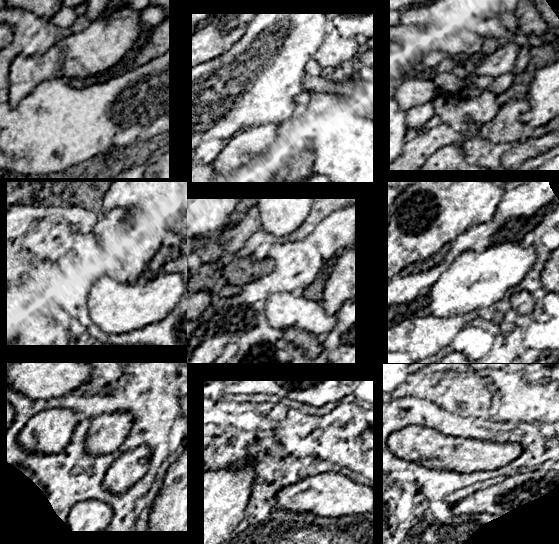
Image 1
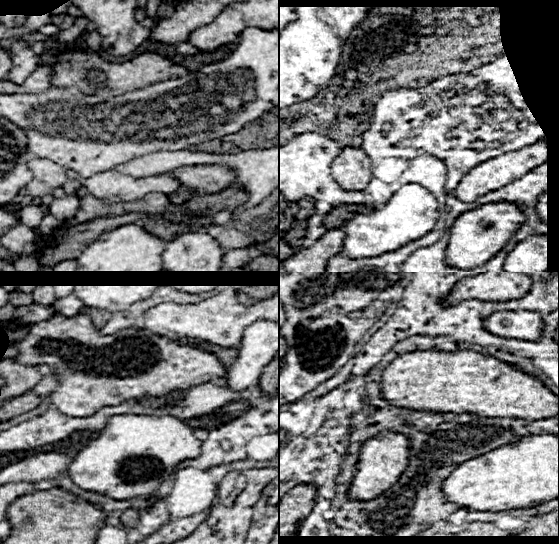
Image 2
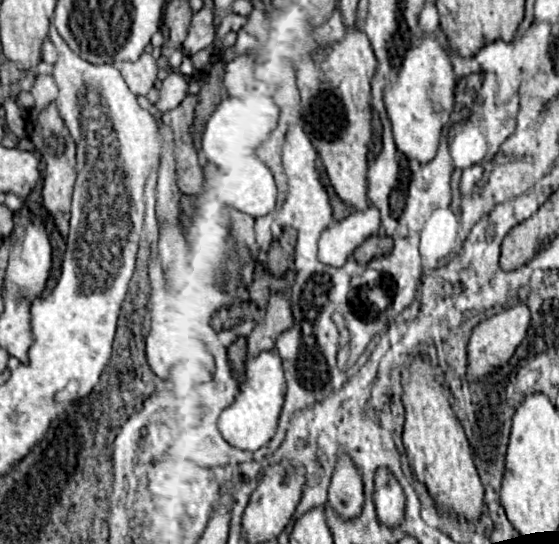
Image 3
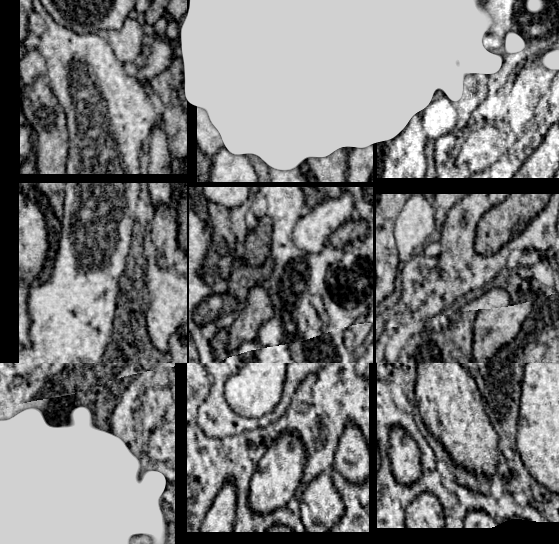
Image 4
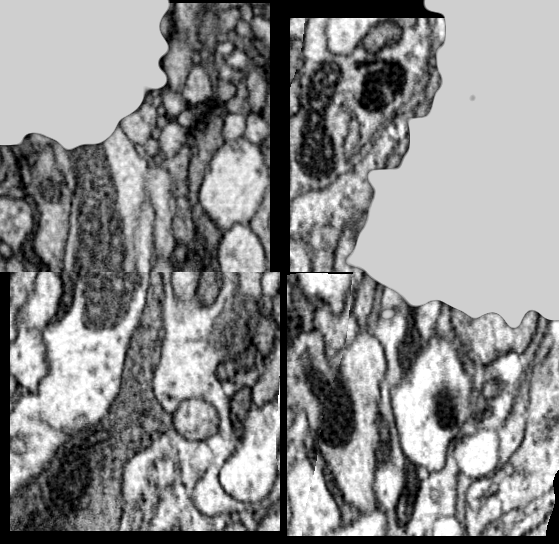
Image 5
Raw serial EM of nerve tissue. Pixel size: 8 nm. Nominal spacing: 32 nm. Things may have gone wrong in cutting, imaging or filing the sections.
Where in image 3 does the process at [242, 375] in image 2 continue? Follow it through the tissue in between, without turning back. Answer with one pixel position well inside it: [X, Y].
[336, 245]

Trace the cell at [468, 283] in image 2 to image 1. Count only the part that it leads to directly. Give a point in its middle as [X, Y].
[105, 436]

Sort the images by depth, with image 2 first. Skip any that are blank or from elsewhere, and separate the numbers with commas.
2, 5, 3, 4, 1

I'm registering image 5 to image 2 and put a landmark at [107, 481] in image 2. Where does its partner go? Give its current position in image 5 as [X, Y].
[453, 371]

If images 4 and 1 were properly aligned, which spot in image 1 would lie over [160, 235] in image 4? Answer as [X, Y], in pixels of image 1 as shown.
[198, 176]

